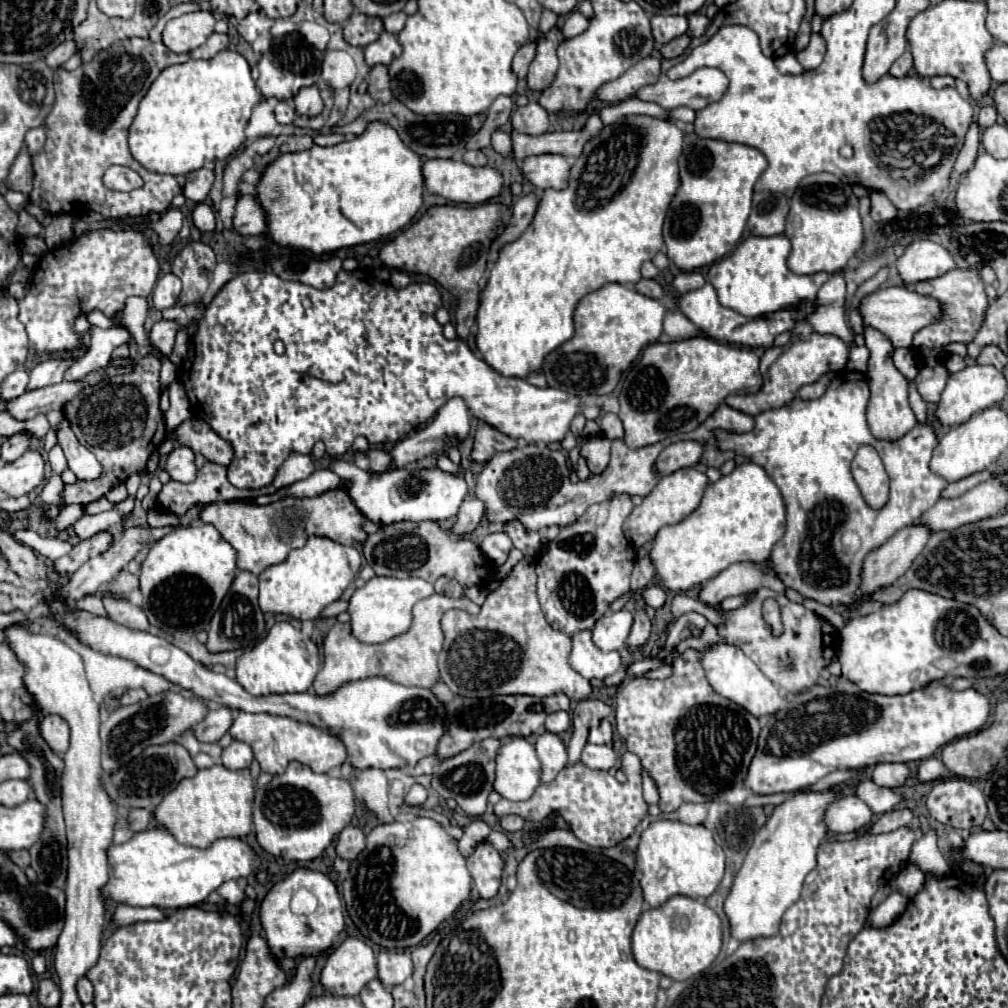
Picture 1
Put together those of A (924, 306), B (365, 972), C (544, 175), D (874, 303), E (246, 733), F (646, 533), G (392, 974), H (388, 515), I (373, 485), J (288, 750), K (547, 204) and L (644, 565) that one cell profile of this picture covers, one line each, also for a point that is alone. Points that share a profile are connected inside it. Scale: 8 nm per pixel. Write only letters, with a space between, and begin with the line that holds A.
A D
B
C
E J
F
G
H I
K
L

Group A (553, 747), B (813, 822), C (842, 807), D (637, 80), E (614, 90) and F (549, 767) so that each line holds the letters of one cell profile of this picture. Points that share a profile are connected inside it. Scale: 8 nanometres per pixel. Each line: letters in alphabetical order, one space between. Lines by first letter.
A F
B
C
D E

